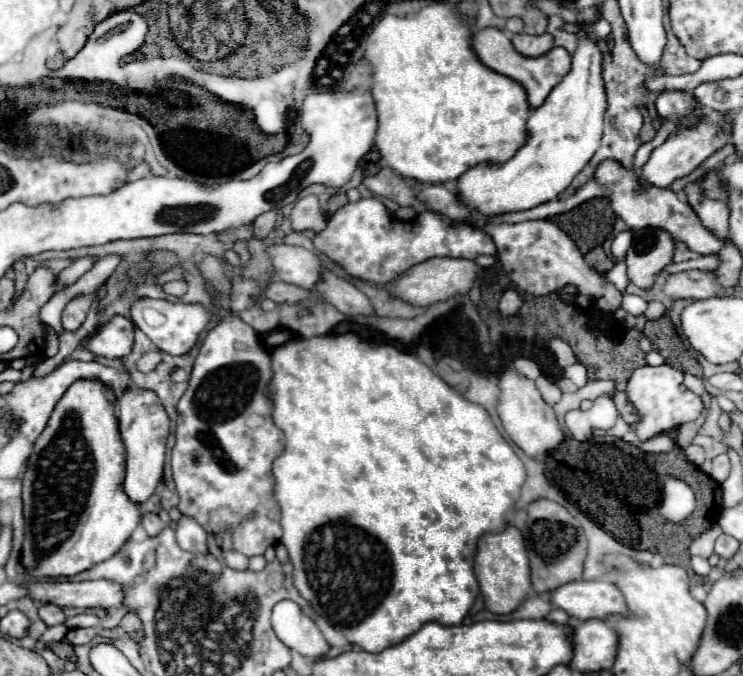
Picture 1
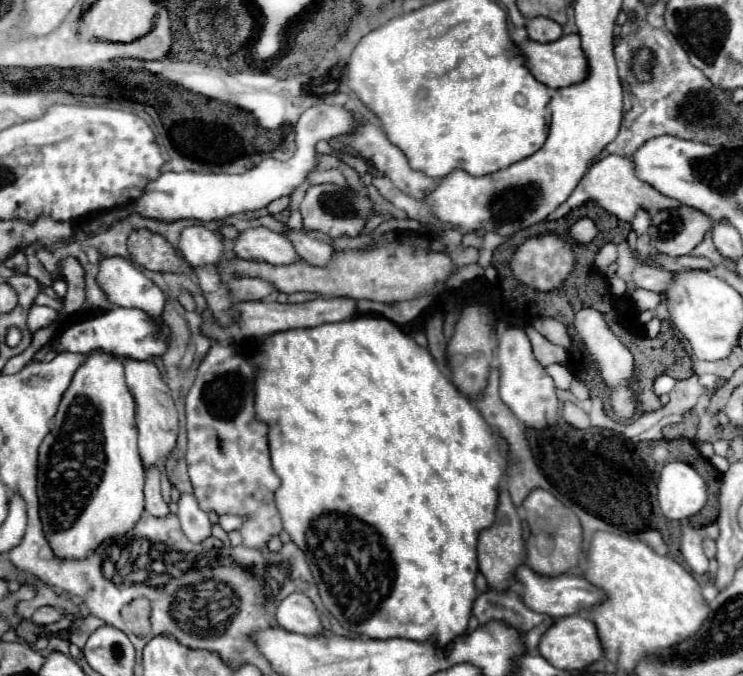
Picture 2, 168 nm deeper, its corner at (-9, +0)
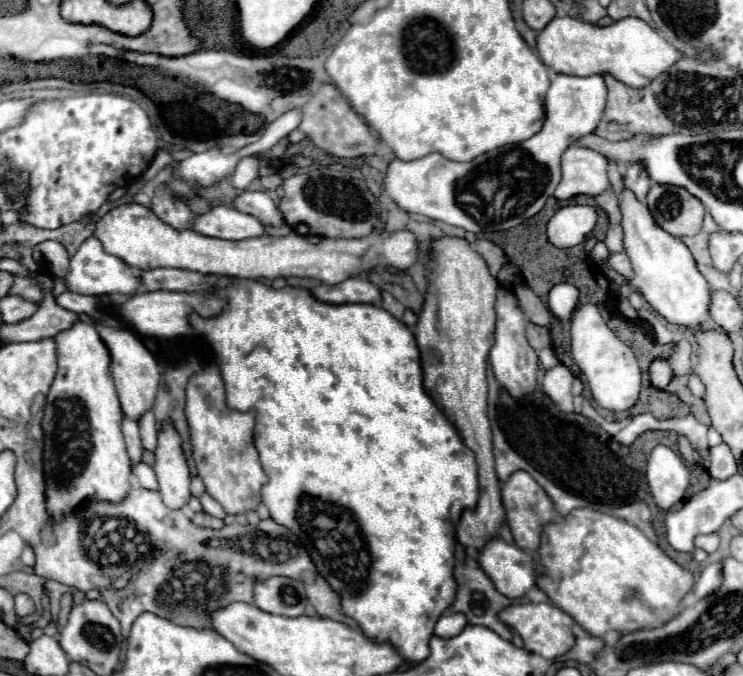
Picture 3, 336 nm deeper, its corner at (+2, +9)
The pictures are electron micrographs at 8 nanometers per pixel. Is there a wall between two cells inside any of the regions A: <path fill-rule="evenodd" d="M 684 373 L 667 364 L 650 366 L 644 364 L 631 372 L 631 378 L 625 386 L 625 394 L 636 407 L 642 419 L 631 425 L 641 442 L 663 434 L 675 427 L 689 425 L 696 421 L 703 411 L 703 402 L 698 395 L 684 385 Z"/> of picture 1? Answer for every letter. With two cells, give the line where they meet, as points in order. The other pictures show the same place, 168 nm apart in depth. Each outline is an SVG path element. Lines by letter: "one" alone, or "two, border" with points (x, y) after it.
A: one

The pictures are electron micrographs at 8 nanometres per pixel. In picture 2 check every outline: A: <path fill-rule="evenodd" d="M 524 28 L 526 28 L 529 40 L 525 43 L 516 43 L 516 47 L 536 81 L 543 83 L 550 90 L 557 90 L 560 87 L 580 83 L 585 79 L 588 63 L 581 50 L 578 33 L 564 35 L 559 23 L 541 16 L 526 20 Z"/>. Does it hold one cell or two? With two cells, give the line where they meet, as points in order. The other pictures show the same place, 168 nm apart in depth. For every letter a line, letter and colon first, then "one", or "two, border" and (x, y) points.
A: two, border (563, 35), (550, 42), (529, 40)

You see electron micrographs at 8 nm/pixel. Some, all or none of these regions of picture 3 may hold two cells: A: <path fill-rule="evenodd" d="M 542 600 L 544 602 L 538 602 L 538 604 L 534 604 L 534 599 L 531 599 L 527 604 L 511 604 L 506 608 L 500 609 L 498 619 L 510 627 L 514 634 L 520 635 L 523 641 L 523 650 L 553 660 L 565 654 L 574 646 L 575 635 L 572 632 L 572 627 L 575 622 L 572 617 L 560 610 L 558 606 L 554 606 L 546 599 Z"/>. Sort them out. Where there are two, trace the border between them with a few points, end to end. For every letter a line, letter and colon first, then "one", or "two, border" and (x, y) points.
A: one

